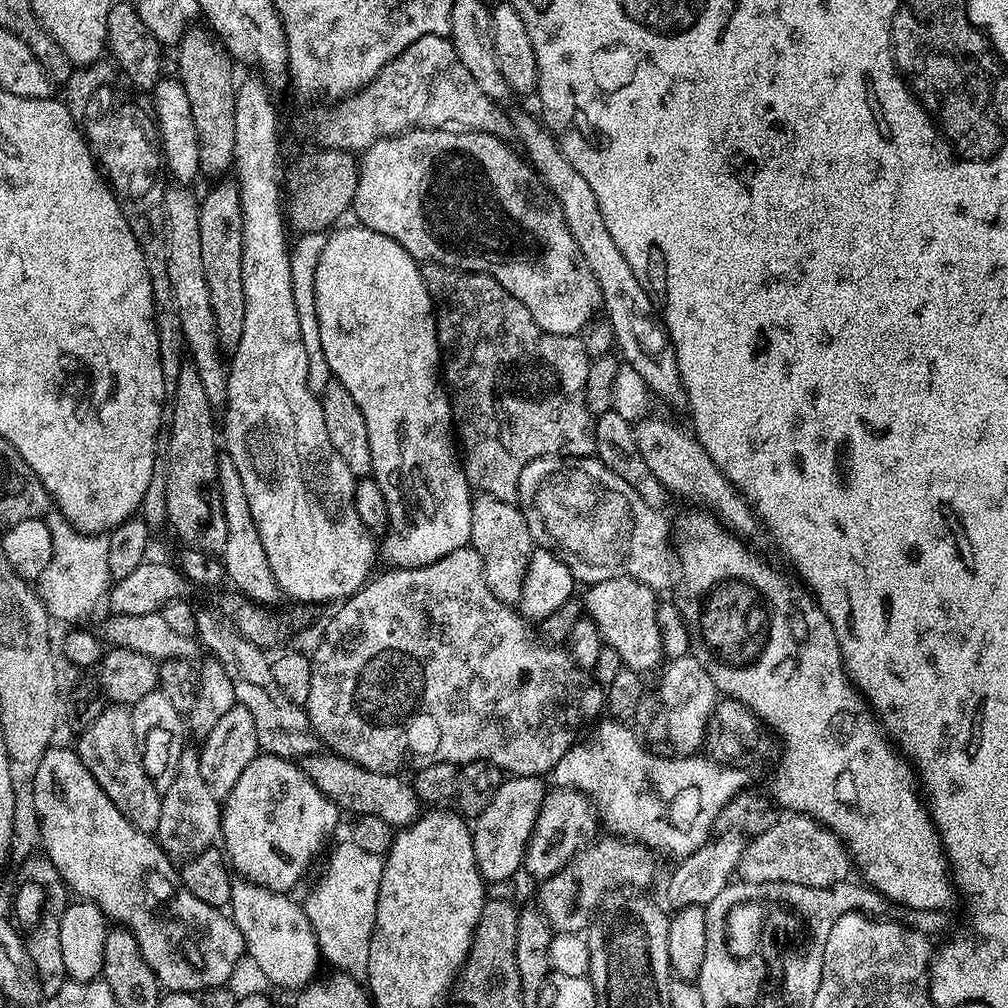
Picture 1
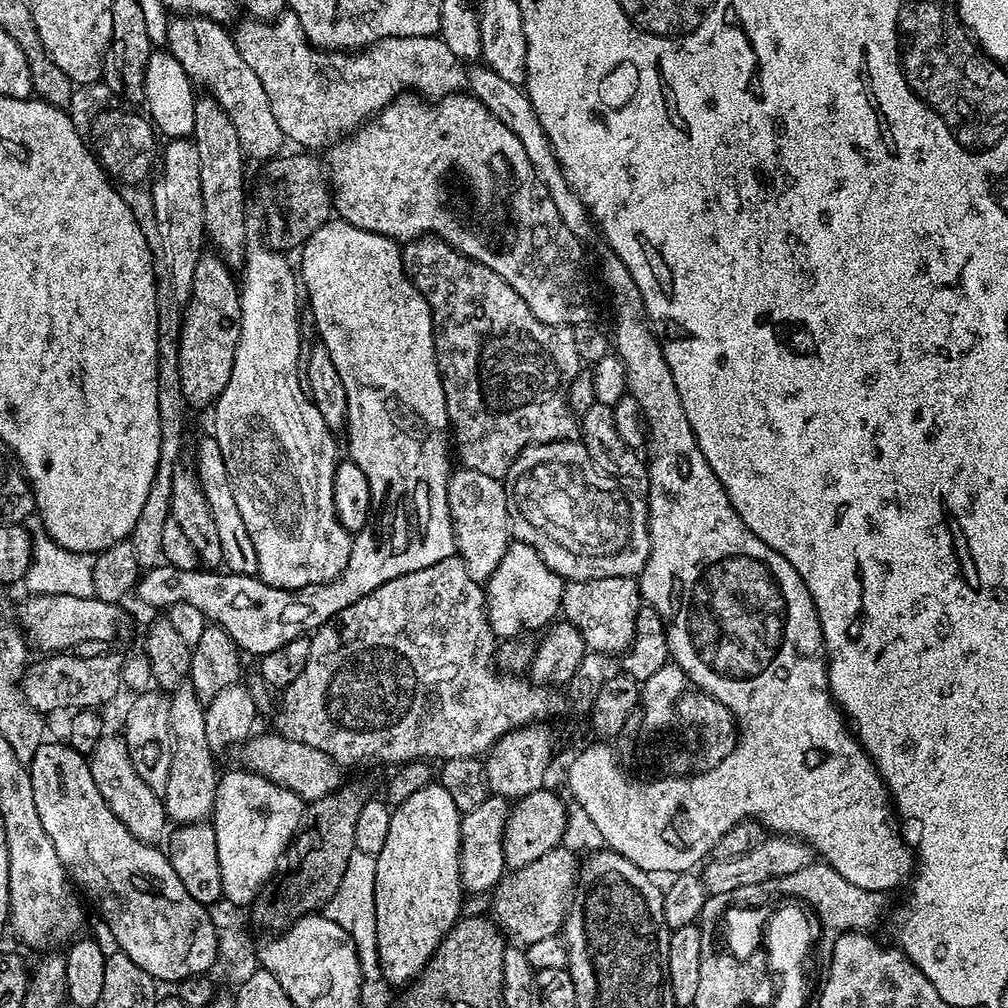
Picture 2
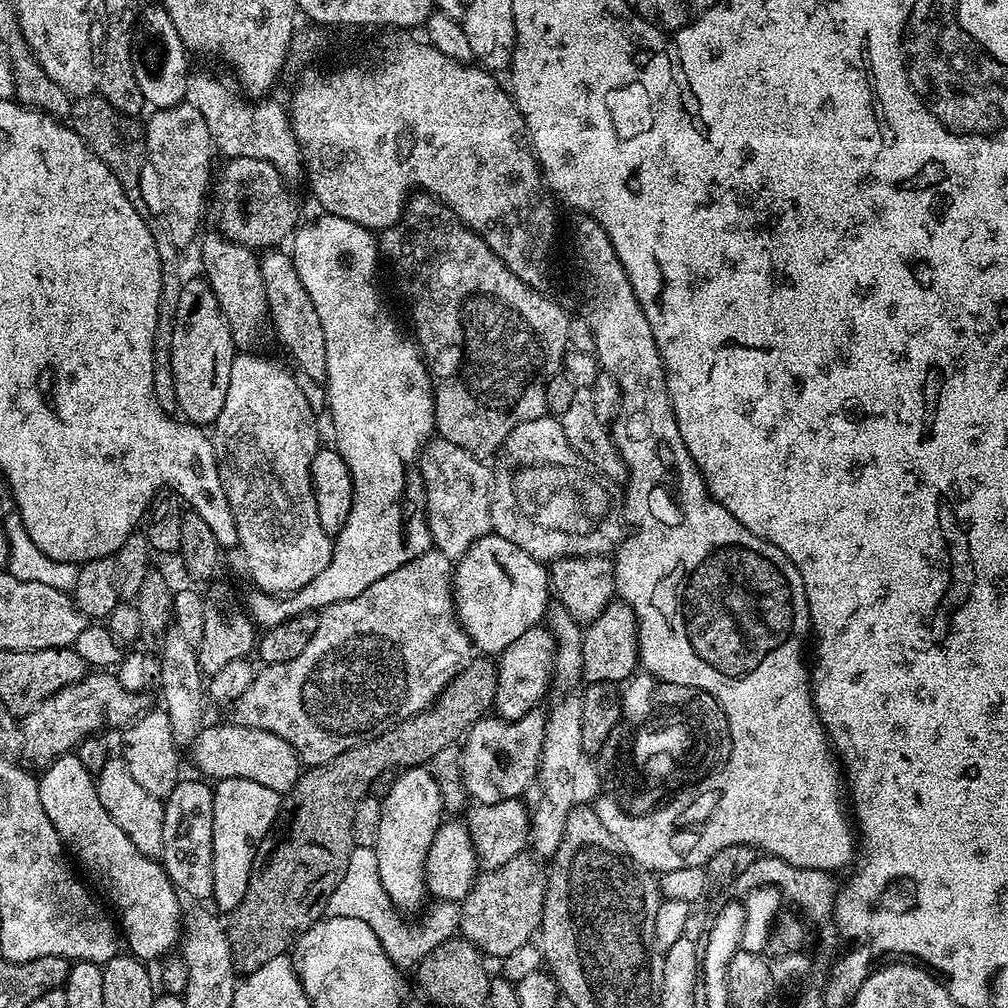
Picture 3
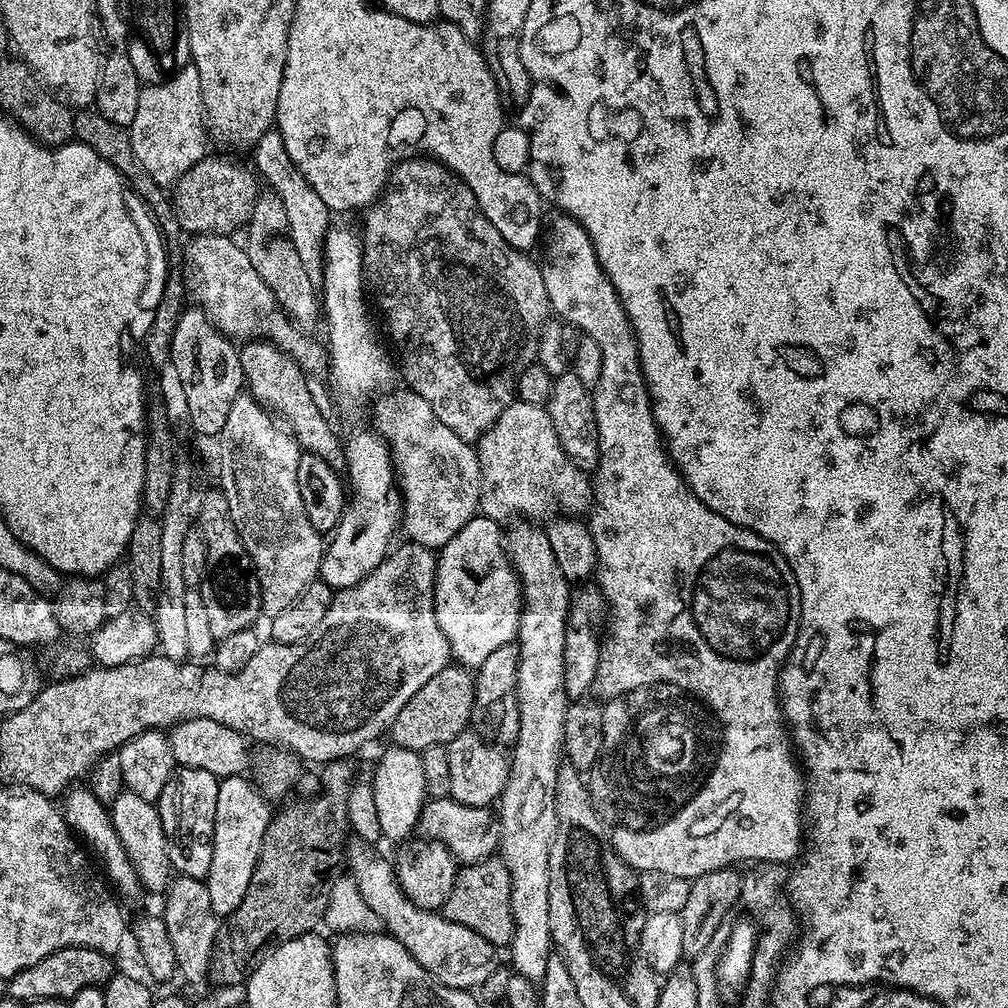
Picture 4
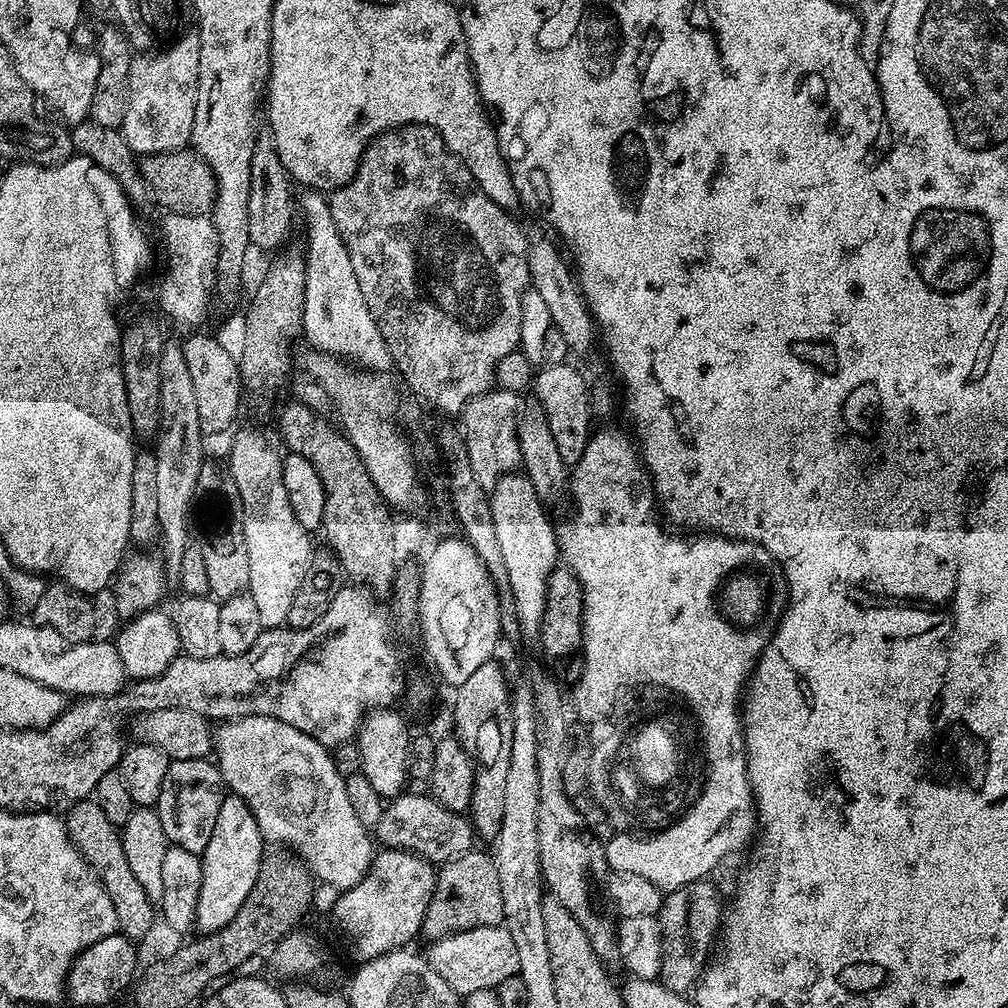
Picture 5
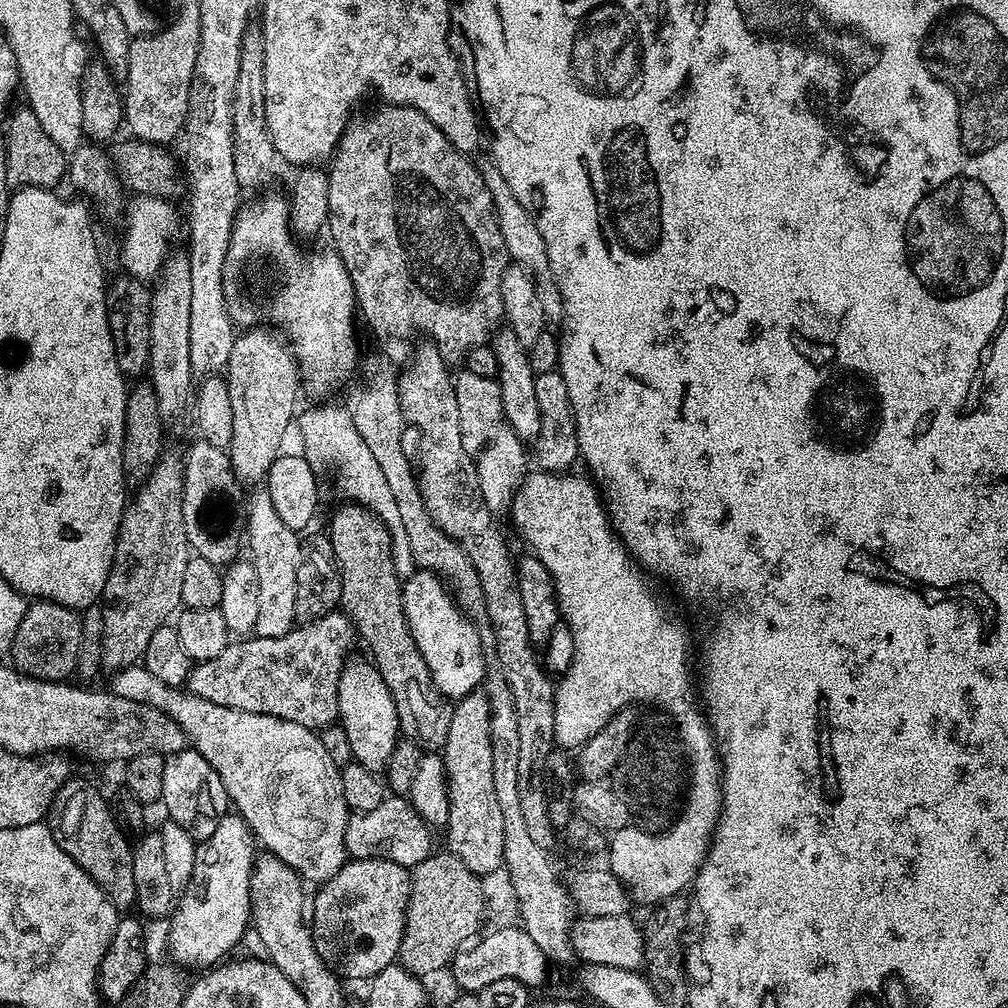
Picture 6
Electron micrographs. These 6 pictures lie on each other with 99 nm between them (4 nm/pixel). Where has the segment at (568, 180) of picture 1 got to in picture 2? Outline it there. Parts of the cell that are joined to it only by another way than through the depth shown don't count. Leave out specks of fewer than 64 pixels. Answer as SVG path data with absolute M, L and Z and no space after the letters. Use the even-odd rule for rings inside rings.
M480 62L473 63L467 69L467 73L467 91L480 100L482 106L486 106L486 110L490 110L490 114L494 114L498 122L502 122L502 126L514 130L518 142L526 146L526 158L530 158L530 166L534 166L534 174L538 174L542 186L546 186L550 198L554 198L554 206L558 206L558 218L566 222L570 234L574 234L582 242L587 241L587 236L594 232L594 221L588 213L588 208L578 198L578 194L574 194L574 190L566 182L562 166L550 146L550 138L546 138L546 130L542 130L542 122L538 122L538 114L534 114L534 106L530 102L527 91L521 85L506 82L506 78L488 71Z

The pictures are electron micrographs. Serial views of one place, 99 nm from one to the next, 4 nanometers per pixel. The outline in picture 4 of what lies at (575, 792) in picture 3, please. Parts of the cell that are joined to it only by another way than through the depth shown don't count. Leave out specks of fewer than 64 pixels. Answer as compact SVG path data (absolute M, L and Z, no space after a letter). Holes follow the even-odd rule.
M516 522L506 532L508 558L520 581L524 607L520 610L520 635L518 647L518 674L516 675L516 697L518 698L518 738L510 748L508 782L498 801L500 821L499 859L510 870L510 906L514 914L514 934L510 951L511 967L515 975L525 976L537 982L543 981L546 966L554 955L550 934L550 846L556 833L556 783L560 777L562 749L564 747L563 723L569 698L564 685L564 651L566 650L566 622L573 589L554 558L547 531L538 529L528 522Z

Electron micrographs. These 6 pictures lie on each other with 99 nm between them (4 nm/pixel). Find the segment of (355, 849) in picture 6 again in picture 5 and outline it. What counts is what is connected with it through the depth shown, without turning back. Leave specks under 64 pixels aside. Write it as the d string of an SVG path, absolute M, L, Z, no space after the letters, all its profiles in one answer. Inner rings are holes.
M405 791L403 794L389 799L387 801L384 813L382 814L382 818L380 819L379 824L376 825L374 829L375 835L378 837L380 835L381 845L384 848L397 848L398 850L406 850L407 852L417 852L419 856L422 858L426 858L427 860L431 860L433 865L439 866L444 864L448 860L453 860L455 856L461 856L464 852L471 852L473 851L474 844L472 844L472 840L474 841L474 829L472 827L472 821L469 819L467 815L461 814L459 812L451 812L450 810L446 810L438 800L432 799L431 795L428 794L410 794L409 792Z

